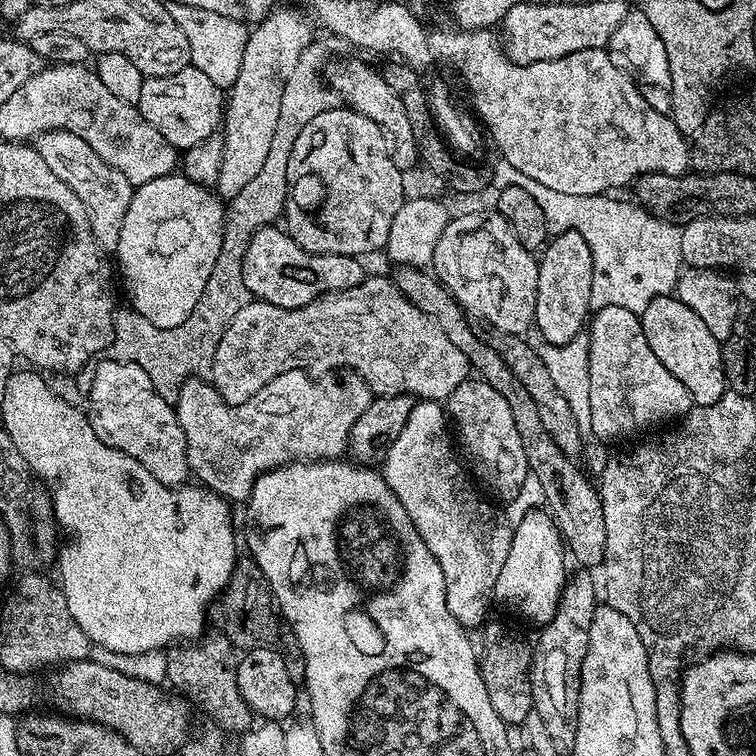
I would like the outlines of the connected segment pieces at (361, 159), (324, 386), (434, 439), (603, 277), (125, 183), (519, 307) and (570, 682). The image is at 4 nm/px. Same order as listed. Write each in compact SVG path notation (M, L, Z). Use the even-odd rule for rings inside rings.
M347 106L326 110L302 126L302 134L294 138L294 150L290 150L288 197L282 217L286 231L302 250L317 256L334 254L364 258L367 252L387 249L394 214L398 214L405 202L403 177L404 173L394 166L388 139L377 124Z
M287 372L278 378L274 378L266 386L262 386L262 390L258 390L258 394L254 394L250 399L241 404L227 404L225 400L218 394L218 390L211 382L204 378L189 378L184 381L183 386L178 389L174 397L174 407L176 417L178 418L178 426L182 426L182 434L186 434L186 454L188 455L188 471L193 477L197 476L199 483L212 491L219 493L230 502L235 500L247 501L252 494L252 488L256 484L256 479L263 472L273 472L275 468L282 468L289 464L297 462L320 462L325 458L336 458L341 451L342 453L348 447L348 435L354 426L354 422L362 414L362 410L366 410L366 406L370 406L370 402L374 399L374 393L369 388L368 383L363 378L355 374L347 377L349 380L328 380L332 378L317 378L315 375L306 372Z
M420 400L414 410L410 410L410 418L406 418L402 434L398 434L398 438L394 438L388 448L382 461L382 475L386 486L390 486L390 490L402 504L402 510L406 510L406 514L414 522L422 542L426 542L426 550L430 550L441 567L446 606L450 614L454 614L454 618L465 630L473 630L476 627L479 629L489 619L488 607L494 604L498 570L502 570L502 562L506 562L506 554L510 554L513 525L510 520L508 524L507 518L490 501L483 500L476 493L477 485L470 479L466 468L464 473L464 468L460 465L461 457L458 452L456 457L455 451L457 449L454 447L454 436L450 431L445 405L434 400Z
M501 159L497 164L492 168L497 189L522 186L522 190L528 191L534 202L542 206L550 230L574 230L586 238L592 255L592 290L596 293L592 298L593 309L622 306L639 314L646 310L649 300L669 295L677 287L684 255L681 229L671 219L656 216L631 199L615 200L612 194L562 194L559 190L550 190L550 186L542 186L542 182L534 182L534 178L526 178L526 174L514 170L510 162Z
M53 128L40 133L35 137L34 147L38 154L42 154L46 166L50 166L50 170L54 170L54 174L58 174L58 178L62 178L62 182L66 182L66 186L70 186L70 190L74 190L74 194L78 194L82 200L96 241L105 250L115 249L118 234L122 230L122 218L126 218L126 210L130 206L133 184L118 174L114 166L102 162L102 158L98 158L98 154L94 154L94 150L90 150L82 138L78 138L78 134L67 132L65 128Z
M495 210L468 212L457 220L456 217L449 219L446 230L442 230L442 238L438 238L438 246L432 255L431 267L456 301L471 313L477 312L485 320L485 325L517 334L527 333L527 328L533 327L536 319L540 265L530 249L522 246L522 242L518 242L514 230L499 212Z
M580 574L584 576L571 577L570 582L565 583L564 593L560 596L560 601L556 607L554 618L539 629L540 637L537 638L536 644L532 648L532 706L542 718L542 726L548 735L549 745L553 749L564 754L571 753L574 746L574 738L578 730L578 710L580 709L580 675L582 674L582 662L586 658L588 649L588 631L590 622L595 612L598 600L598 584L591 580L591 575Z

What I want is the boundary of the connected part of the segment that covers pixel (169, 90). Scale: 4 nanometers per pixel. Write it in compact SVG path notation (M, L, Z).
M189 66L178 70L178 74L147 77L138 107L146 122L155 126L163 136L177 138L185 132L189 141L199 142L217 135L224 119L226 96L202 71Z

